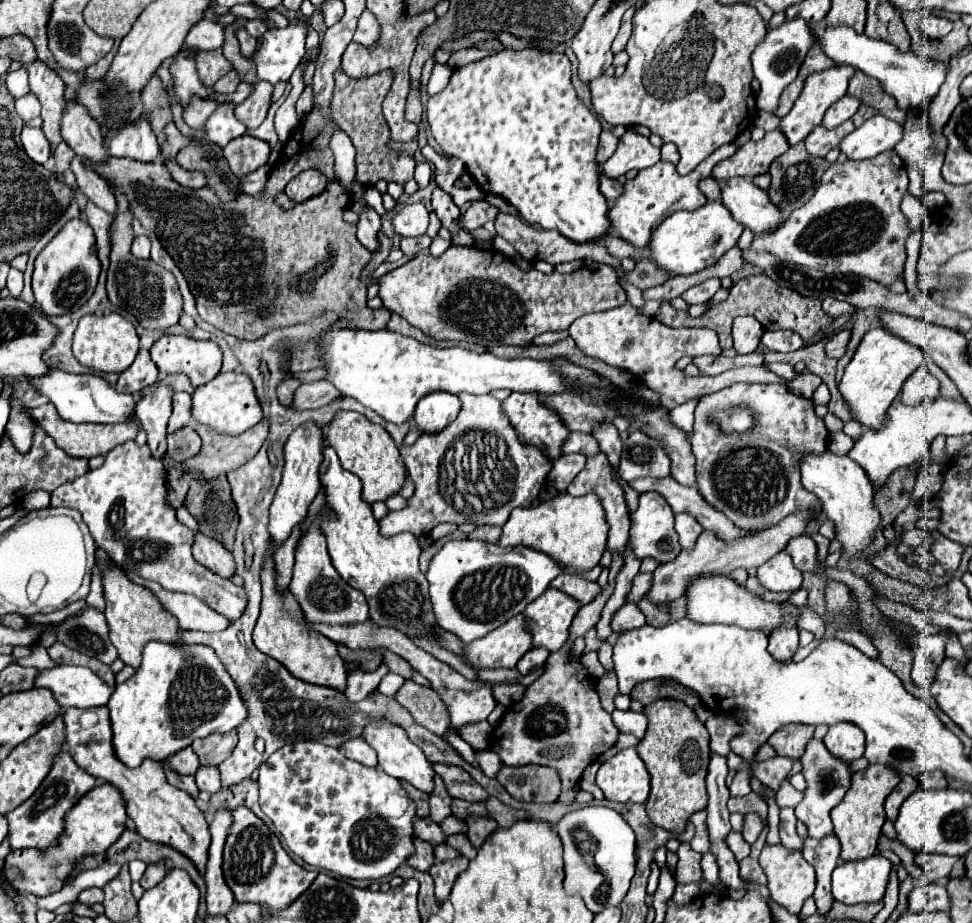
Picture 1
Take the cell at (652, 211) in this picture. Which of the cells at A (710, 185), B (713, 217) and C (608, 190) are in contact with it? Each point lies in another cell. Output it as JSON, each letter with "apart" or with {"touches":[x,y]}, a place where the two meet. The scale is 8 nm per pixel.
{"A":{"touches":[700,189]},"B":{"touches":[672,213]},"C":{"touches":[619,194]}}

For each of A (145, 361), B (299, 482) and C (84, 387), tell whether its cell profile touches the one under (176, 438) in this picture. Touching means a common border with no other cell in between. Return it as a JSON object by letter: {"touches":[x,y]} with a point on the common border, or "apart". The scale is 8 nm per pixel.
{"A":"apart","B":"apart","C":"apart"}

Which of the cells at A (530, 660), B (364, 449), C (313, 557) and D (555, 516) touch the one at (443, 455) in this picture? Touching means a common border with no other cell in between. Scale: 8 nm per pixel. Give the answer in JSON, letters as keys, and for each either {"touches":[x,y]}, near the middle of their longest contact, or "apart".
{"A":"apart","B":{"touches":[402,460]},"C":"apart","D":{"touches":[518,507]}}

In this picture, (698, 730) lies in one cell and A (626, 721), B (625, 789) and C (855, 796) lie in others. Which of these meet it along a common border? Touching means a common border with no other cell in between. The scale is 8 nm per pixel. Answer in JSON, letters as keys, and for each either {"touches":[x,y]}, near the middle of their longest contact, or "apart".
{"A":{"touches":[646,725]},"B":{"touches":[646,770]},"C":"apart"}

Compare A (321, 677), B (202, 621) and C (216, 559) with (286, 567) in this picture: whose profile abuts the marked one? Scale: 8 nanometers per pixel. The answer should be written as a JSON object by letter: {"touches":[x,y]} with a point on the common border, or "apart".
{"A":{"touches":[276,572]},"B":"apart","C":"apart"}

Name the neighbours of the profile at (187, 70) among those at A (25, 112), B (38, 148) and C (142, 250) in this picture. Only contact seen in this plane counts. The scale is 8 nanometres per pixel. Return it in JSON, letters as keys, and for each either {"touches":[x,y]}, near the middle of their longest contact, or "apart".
{"A":"apart","B":"apart","C":"apart"}

